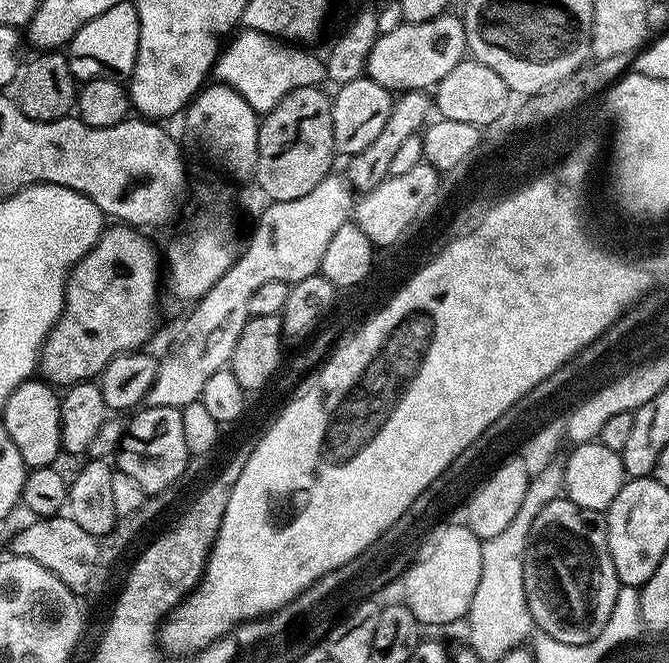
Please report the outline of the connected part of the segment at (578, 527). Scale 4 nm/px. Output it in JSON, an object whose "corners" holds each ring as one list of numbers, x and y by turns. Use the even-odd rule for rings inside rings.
{"corners":[[567,498,549,502,542,514,534,518,534,526,530,530,524,551,524,589,533,625,563,644,589,644,591,640,598,638,598,634,602,634,606,622,612,616,621,586,608,549,605,517,594,510,586,510]]}

